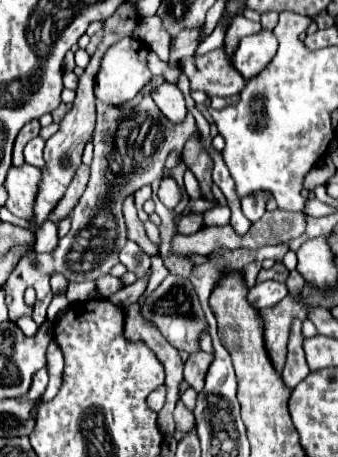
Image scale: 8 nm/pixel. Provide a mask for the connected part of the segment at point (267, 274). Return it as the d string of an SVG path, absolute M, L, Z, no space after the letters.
M275 262L273 268L259 272L257 282L263 282L263 280L279 280L279 282L285 282L287 276L289 276L289 270L285 268L285 264L283 262Z

